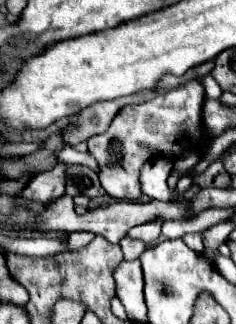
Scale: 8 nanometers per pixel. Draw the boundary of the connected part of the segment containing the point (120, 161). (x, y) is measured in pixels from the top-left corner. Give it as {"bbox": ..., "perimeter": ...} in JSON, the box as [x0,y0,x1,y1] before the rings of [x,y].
{"bbox":[88,81,204,201],"perimeter":[[[188,81],[152,101],[126,105],[112,119],[106,133],[88,139],[90,155],[100,163],[100,183],[114,199],[134,201],[140,197],[140,167],[154,155],[176,159],[186,149],[196,149],[202,135],[202,103],[204,87],[198,81]]]}

